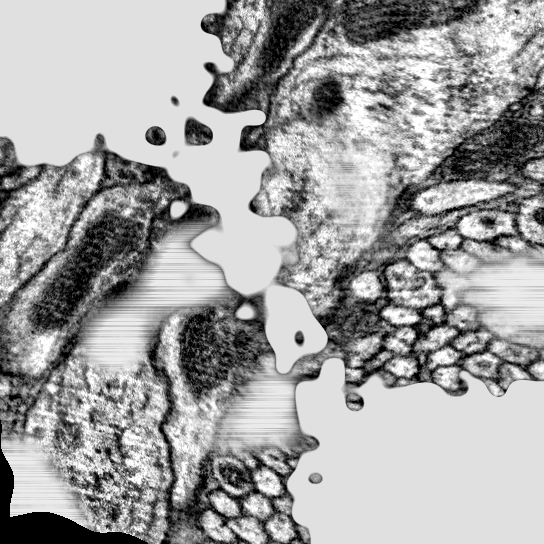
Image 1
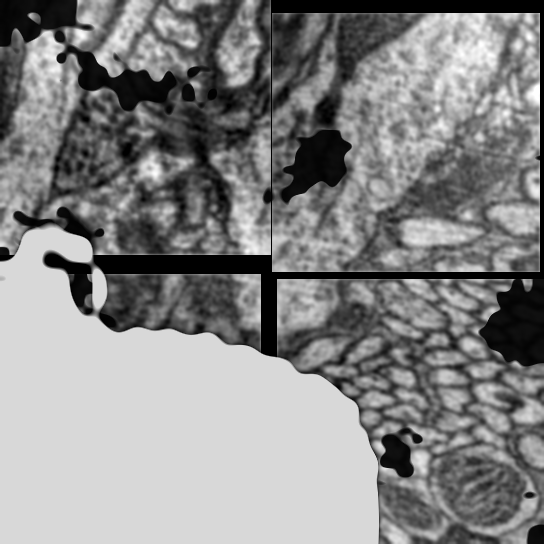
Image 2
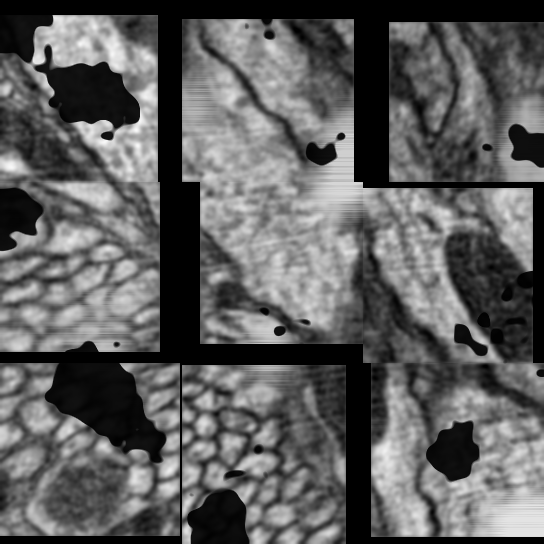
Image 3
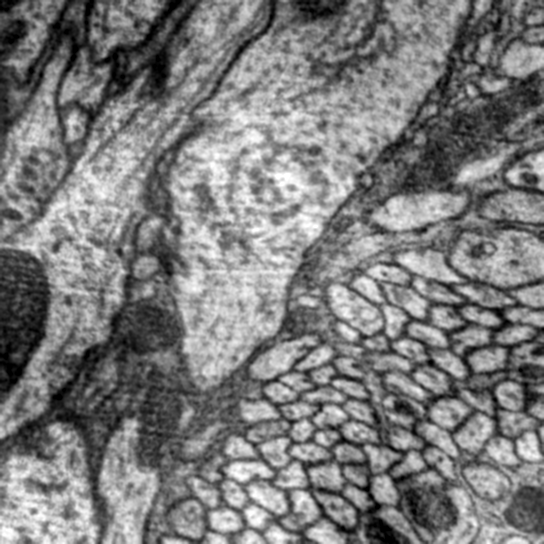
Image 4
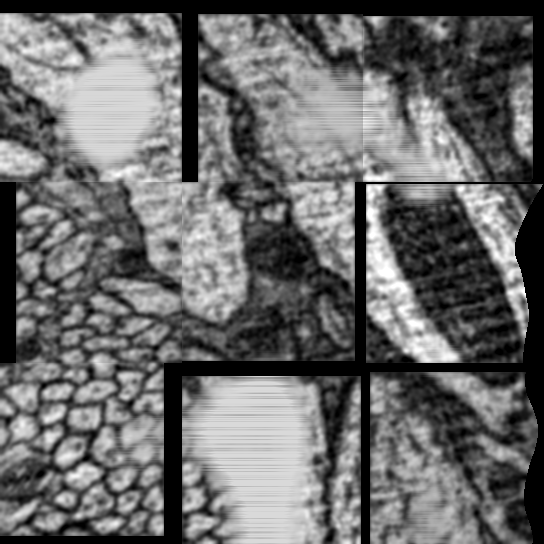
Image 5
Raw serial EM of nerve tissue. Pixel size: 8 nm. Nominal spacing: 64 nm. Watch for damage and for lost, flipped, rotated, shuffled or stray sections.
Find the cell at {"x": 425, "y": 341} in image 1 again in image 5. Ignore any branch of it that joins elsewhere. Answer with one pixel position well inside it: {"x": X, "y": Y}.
{"x": 32, "y": 307}

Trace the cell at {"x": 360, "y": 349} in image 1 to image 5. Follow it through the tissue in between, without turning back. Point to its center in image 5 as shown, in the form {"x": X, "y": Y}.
{"x": 108, "y": 304}

